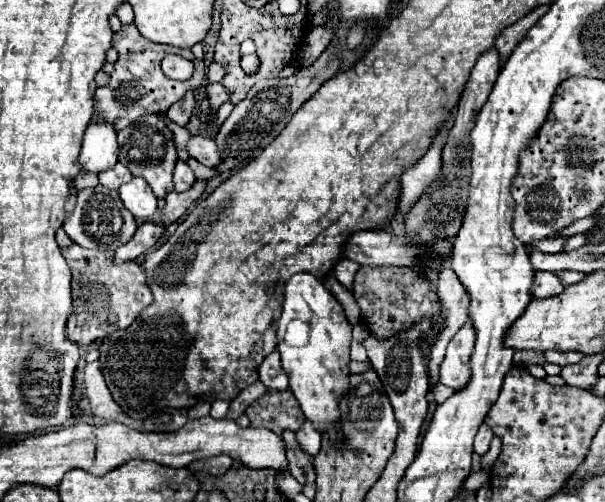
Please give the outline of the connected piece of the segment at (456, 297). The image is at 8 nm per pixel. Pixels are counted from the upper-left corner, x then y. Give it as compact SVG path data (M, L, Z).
M444 268L438 274L438 298L444 308L444 326L430 352L432 386L438 382L438 370L440 370L442 358L444 358L446 344L468 320L468 294L466 294L464 286L460 284L460 280L456 278L452 268Z

